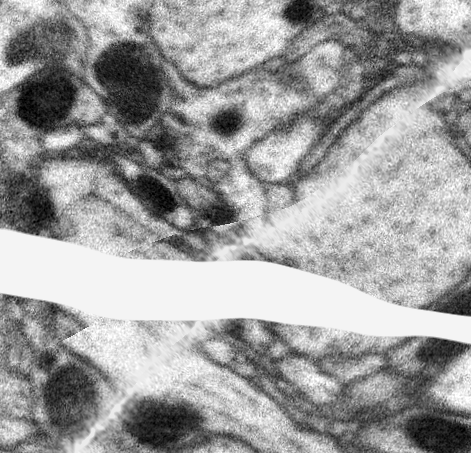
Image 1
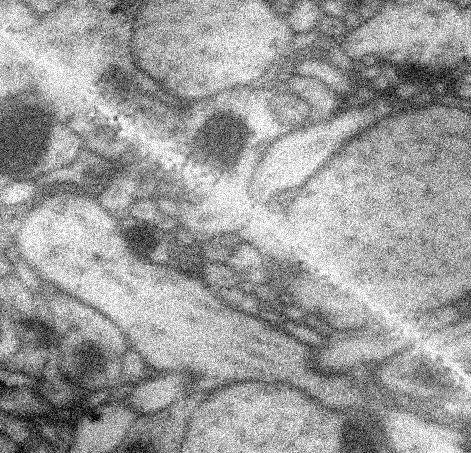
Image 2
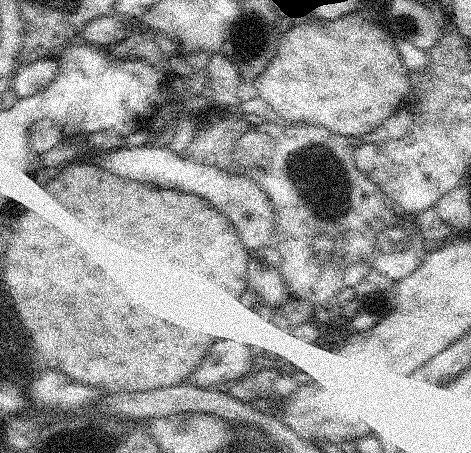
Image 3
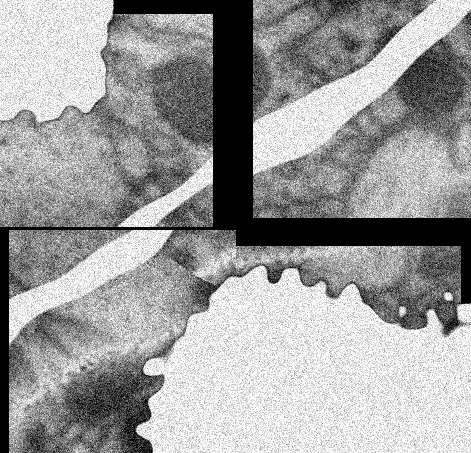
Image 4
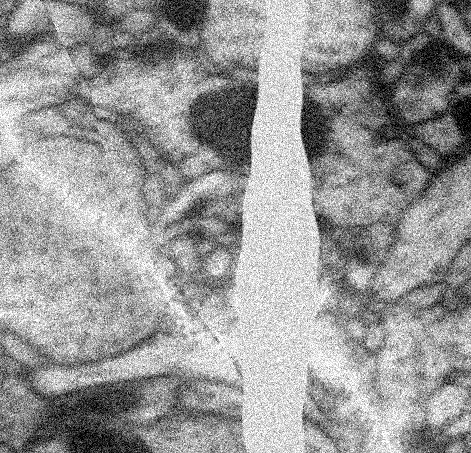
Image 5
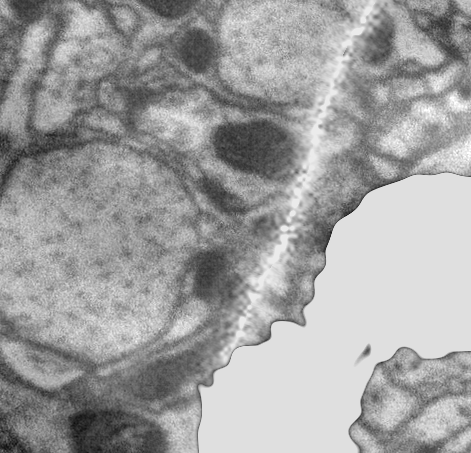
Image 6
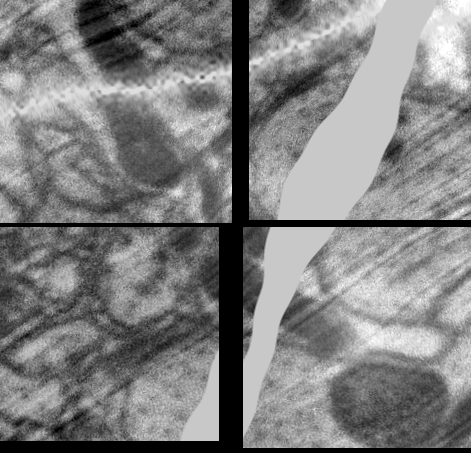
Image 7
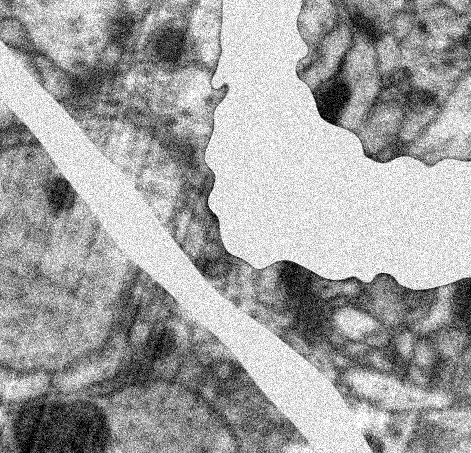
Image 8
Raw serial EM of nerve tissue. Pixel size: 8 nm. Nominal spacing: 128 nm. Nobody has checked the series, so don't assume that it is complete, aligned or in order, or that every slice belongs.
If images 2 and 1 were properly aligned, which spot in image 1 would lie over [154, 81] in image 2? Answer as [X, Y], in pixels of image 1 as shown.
[171, 58]

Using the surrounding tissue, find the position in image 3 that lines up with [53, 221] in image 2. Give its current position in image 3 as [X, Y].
[470, 283]

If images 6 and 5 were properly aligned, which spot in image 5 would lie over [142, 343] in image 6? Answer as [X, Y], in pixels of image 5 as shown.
[126, 354]

